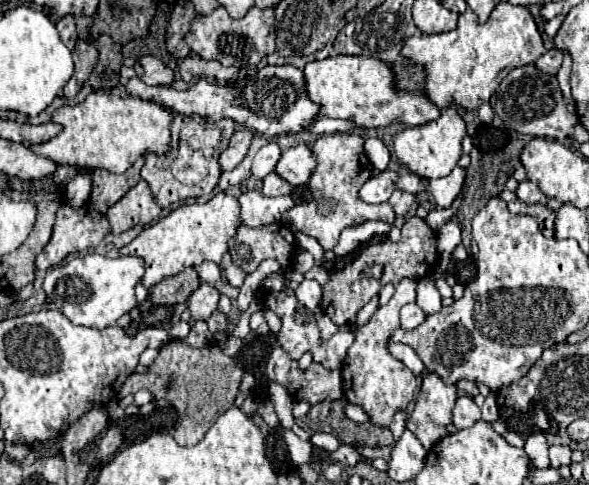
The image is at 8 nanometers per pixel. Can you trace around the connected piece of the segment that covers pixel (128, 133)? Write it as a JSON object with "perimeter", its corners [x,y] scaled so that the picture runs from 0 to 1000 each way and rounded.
{"perimeter":[[[156,190],[143,210],[95,227],[88,252],[105,256],[109,268],[95,285],[51,305],[95,338],[132,342],[132,351],[173,346],[187,359],[207,359],[234,322],[248,322],[251,313],[282,322],[289,313],[292,239],[289,223],[275,223],[275,214],[258,206]]]}

